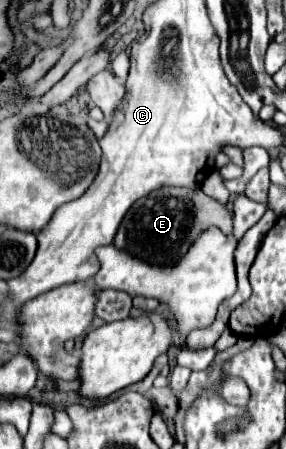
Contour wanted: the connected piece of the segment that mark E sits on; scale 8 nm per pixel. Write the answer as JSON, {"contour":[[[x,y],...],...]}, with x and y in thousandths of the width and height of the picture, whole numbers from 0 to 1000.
{"contour":[[[566,416],[483,443],[476,457],[448,465],[406,519],[399,546],[524,590],[601,595],[629,581],[629,572],[643,572],[643,563],[657,563],[671,537],[685,537],[685,528],[699,528],[699,519],[713,519],[727,506],[769,506],[811,523],[818,483],[783,452],[727,439],[706,421],[664,425],[629,416]]]}

